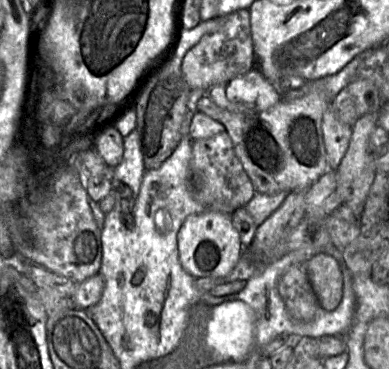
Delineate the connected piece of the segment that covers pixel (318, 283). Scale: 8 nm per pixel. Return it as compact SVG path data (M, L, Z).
M319 253L306 263L307 275L322 309L334 310L342 299L343 274L331 255Z

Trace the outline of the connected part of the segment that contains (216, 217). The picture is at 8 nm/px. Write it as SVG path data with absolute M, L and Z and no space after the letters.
M205 211L190 215L183 223L177 236L179 259L193 277L227 276L239 262L245 248L230 216L219 211Z

